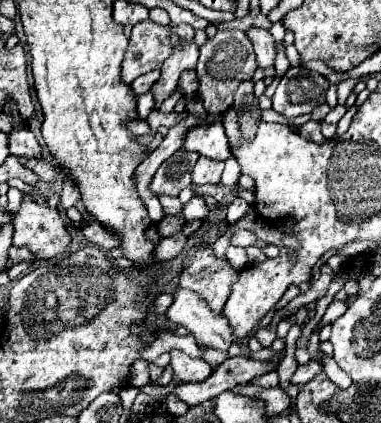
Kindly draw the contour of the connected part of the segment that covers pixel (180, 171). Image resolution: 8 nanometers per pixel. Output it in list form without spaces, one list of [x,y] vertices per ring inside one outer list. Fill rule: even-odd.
[[[178,150],[174,152],[162,166],[156,170],[150,190],[154,196],[168,194],[168,196],[178,196],[186,186],[192,184],[192,168],[198,160],[198,152],[188,152],[188,150]]]

